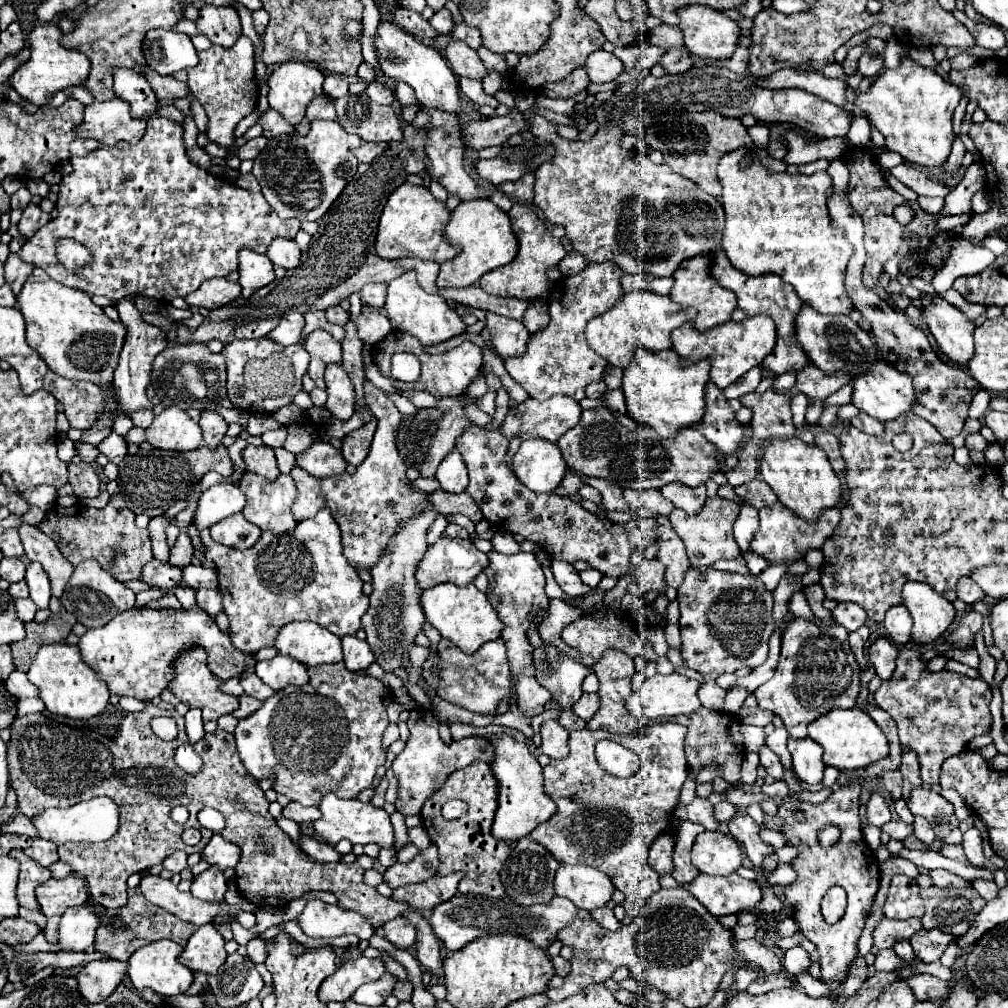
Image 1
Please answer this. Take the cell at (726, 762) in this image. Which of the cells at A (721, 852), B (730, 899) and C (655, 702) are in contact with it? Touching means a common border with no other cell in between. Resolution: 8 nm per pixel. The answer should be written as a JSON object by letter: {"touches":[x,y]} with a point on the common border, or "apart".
{"A":"apart","B":"apart","C":{"touches":[686,714]}}

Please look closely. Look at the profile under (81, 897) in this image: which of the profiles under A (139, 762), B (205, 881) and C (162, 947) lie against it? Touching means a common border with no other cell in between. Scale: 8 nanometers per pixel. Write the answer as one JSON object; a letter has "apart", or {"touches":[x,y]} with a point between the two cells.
{"A":{"touches":[85,881]},"B":"apart","C":"apart"}

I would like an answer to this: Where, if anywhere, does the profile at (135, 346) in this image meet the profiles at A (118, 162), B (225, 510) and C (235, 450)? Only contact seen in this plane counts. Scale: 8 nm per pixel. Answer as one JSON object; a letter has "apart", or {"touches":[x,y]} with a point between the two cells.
{"A":{"touches":[123,297]},"B":"apart","C":"apart"}

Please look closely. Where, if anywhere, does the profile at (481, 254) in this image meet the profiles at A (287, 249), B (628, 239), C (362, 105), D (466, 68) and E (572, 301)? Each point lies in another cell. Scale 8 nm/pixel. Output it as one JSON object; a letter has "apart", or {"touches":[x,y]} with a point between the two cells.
{"A":"apart","B":"apart","C":"apart","D":"apart","E":"apart"}

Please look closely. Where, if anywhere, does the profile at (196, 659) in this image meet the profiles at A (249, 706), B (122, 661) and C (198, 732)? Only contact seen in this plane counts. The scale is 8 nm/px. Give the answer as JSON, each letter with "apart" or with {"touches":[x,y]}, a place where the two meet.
{"A":{"touches":[237,707]},"B":{"touches":[206,664]},"C":{"touches":[200,712]}}

